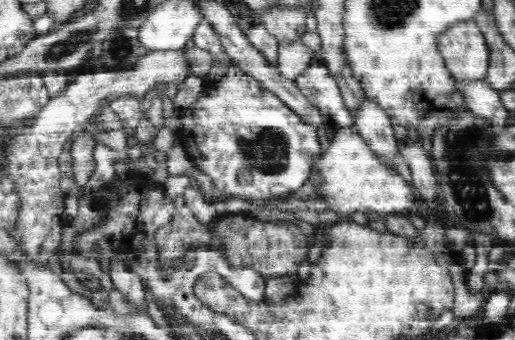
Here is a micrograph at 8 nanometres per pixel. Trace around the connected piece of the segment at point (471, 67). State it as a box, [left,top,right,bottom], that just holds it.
[440,19,490,81]

